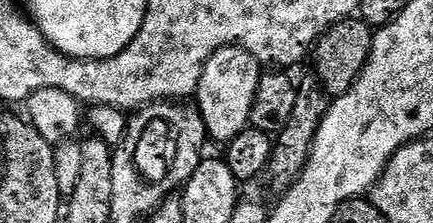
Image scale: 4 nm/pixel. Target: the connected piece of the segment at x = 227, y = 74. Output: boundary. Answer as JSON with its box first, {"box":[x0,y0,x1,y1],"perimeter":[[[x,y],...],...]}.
{"box":[195,46,263,143],"perimeter":[[[237,46],[221,48],[208,60],[201,73],[195,103],[204,121],[206,134],[217,143],[227,143],[239,131],[248,128],[255,91],[261,82],[263,67],[250,53]]]}

